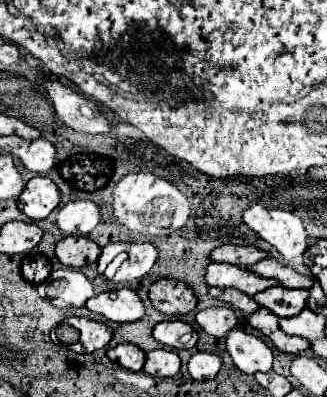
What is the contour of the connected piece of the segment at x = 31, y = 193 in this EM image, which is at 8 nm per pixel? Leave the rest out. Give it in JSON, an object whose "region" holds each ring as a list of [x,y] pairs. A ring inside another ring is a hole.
{"region":[[[33,177],[27,181],[23,193],[17,199],[17,207],[31,221],[47,219],[47,215],[59,205],[59,191],[47,177]]]}

